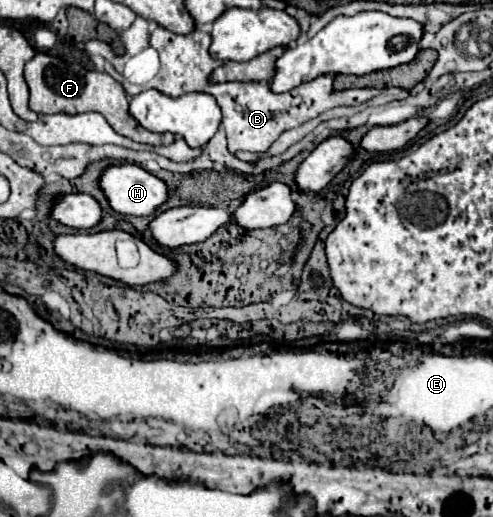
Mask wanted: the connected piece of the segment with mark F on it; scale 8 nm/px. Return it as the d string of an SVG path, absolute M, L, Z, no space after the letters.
M36 53L24 69L26 83L30 87L30 109L46 115L46 113L84 113L84 111L98 111L106 117L112 129L128 139L148 145L170 145L174 141L172 133L152 133L142 129L128 111L128 99L124 87L114 81L106 71L88 71L78 63L66 63L60 57L52 57L48 53Z

